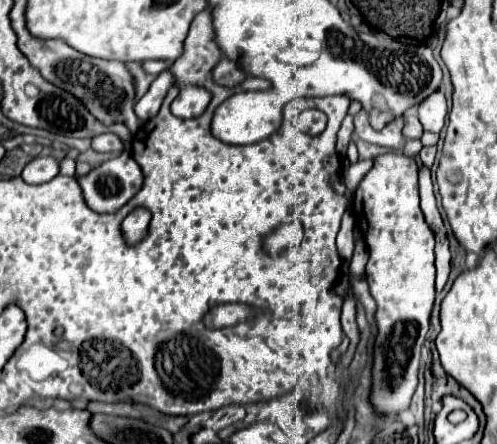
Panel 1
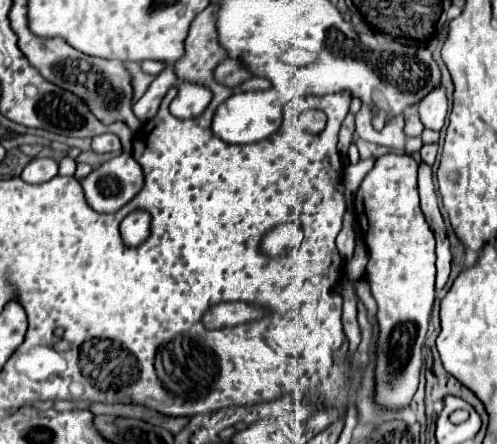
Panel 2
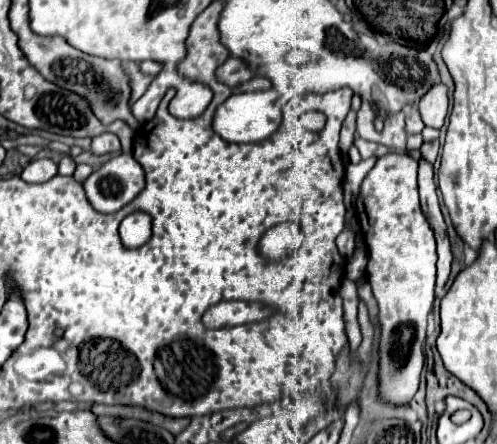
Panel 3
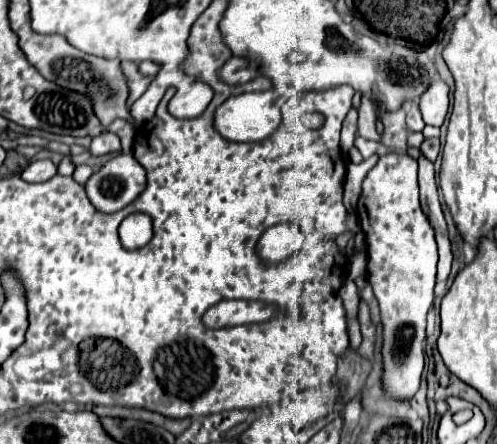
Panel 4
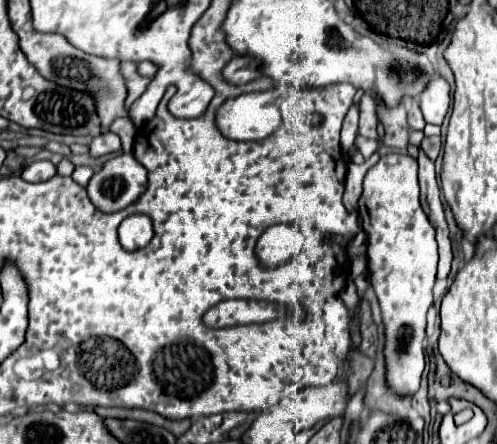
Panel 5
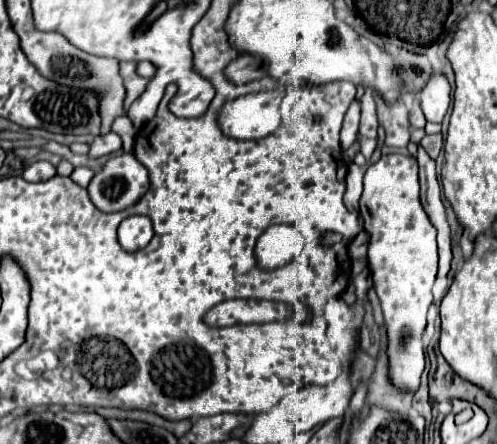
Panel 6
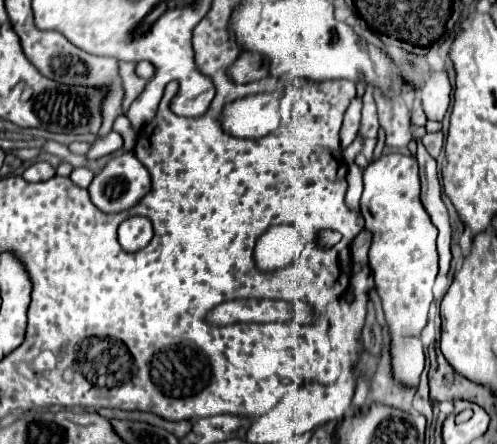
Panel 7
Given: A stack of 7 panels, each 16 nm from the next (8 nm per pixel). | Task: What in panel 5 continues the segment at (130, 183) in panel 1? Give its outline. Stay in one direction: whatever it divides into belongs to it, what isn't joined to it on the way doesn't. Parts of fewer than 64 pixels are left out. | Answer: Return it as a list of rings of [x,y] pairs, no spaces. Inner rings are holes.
[[[134,154],[110,158],[88,182],[88,198],[100,212],[118,212],[134,204],[148,186],[148,172]]]

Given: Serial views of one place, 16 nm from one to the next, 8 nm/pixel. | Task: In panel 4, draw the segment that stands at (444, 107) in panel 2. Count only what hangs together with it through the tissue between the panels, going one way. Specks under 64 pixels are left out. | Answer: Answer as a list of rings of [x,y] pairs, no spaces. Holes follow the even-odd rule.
[[[438,78],[420,96],[420,112],[422,112],[422,118],[426,124],[442,126],[446,112],[448,112],[448,106],[450,106],[448,92],[450,92],[448,84],[442,78]]]

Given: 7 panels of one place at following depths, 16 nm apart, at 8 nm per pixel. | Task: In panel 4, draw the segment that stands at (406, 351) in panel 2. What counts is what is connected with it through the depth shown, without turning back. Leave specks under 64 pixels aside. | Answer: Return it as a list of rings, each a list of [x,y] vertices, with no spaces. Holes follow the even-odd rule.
[[[396,152],[380,156],[364,178],[358,218],[366,234],[368,282],[378,298],[384,324],[384,388],[390,396],[406,400],[416,394],[424,370],[426,314],[432,306],[438,264],[434,228],[424,216],[418,200],[414,158]]]

